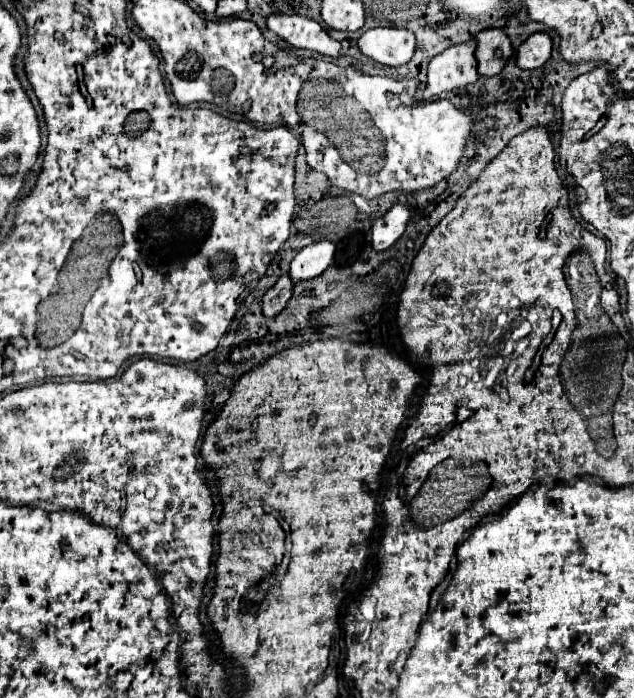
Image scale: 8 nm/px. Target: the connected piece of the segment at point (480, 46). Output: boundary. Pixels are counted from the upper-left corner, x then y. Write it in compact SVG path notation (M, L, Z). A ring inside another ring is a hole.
M487 28L481 30L477 36L477 62L479 62L479 74L481 76L495 76L499 74L507 60L513 54L513 46L509 36L503 30Z

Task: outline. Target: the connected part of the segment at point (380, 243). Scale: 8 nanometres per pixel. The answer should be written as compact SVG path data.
M395 204L385 216L377 218L373 224L373 248L375 252L383 252L391 248L407 228L409 210L401 204Z

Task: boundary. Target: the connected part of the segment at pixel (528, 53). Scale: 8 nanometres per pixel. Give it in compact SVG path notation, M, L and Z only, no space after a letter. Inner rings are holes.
M537 32L529 36L529 40L525 40L517 50L517 66L525 70L541 68L551 58L551 48L553 40L547 32Z

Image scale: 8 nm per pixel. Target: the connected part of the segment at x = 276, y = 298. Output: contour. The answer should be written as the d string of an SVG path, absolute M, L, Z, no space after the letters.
M283 276L277 280L277 284L263 296L263 314L267 318L275 318L289 302L293 290L293 280L289 276Z

